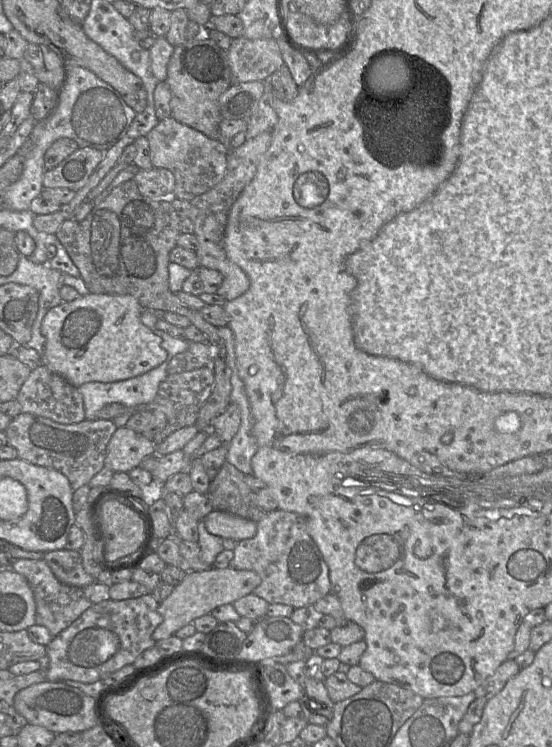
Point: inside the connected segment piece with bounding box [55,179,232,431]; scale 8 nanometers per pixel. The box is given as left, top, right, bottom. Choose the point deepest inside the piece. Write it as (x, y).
(122, 247)

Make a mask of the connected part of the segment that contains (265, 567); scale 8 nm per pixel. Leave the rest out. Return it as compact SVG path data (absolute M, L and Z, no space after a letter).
M281 509L267 512L257 521L255 536L239 541L233 553L229 567L256 572L261 577L261 583L252 593L269 604L281 603L294 609L301 608L315 604L330 593L328 565L309 535L306 518L301 514Z

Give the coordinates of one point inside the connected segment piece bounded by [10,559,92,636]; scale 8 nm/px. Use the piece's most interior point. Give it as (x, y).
(58, 605)

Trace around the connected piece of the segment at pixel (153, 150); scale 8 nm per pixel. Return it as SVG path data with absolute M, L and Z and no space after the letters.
M174 118L159 120L146 136L153 167L168 169L175 178L173 197L191 201L209 191L223 178L229 154L228 143L220 138L209 138Z

